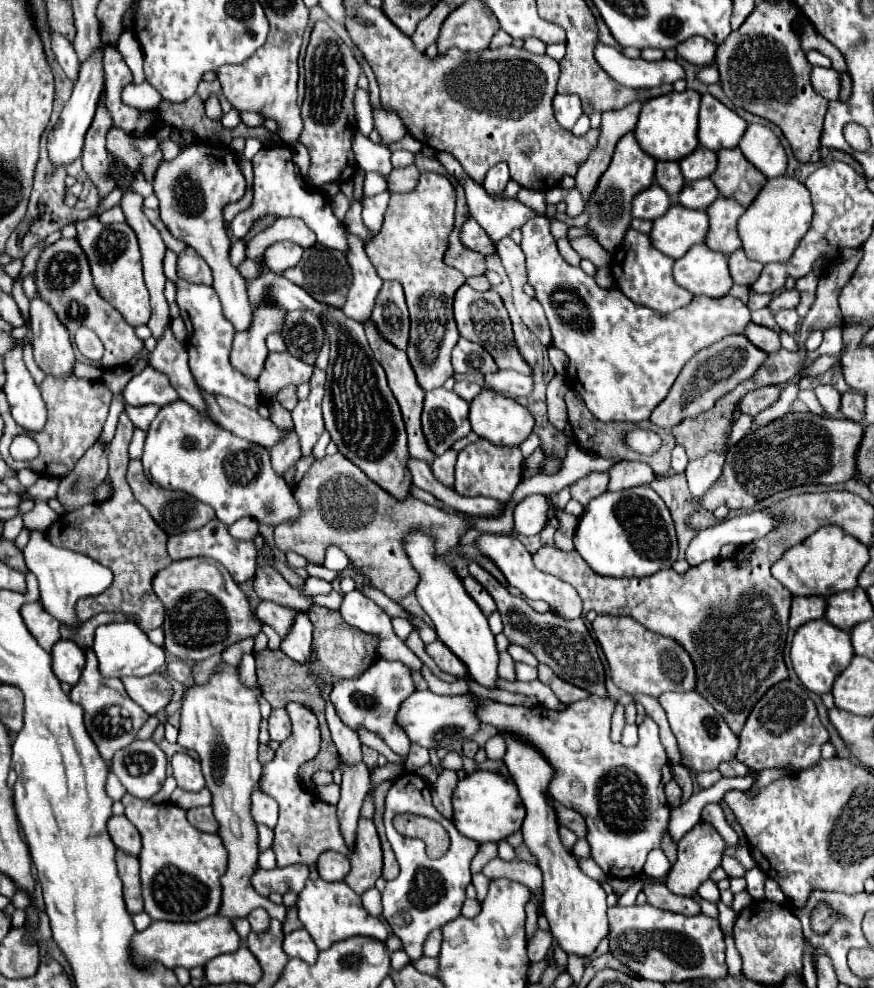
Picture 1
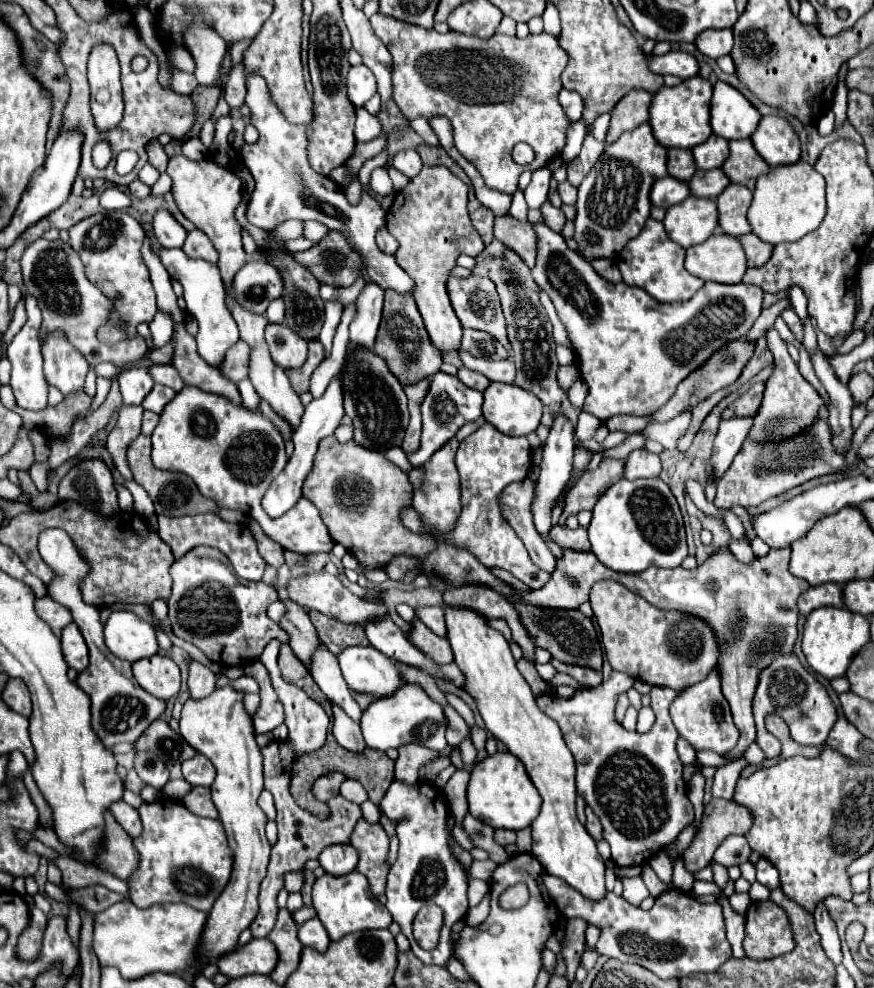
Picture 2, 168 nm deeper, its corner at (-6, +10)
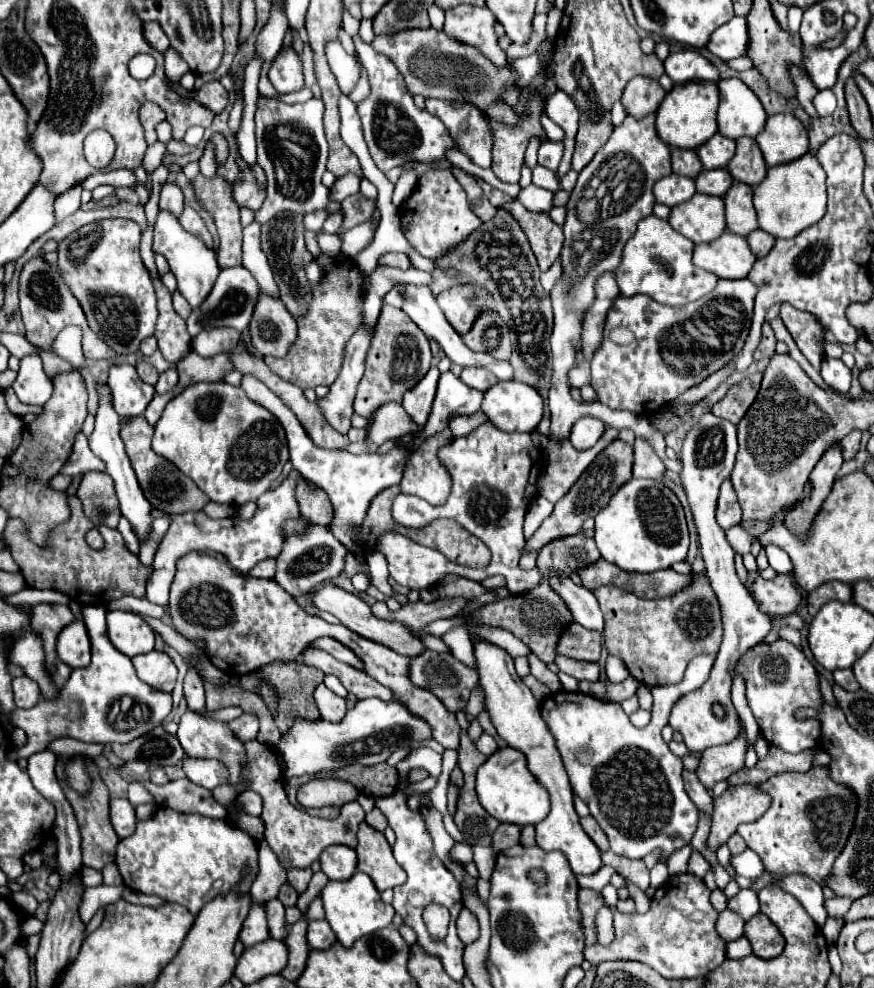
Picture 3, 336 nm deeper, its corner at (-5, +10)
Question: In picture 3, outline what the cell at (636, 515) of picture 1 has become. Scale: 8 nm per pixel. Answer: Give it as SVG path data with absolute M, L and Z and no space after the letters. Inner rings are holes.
M629 480L595 516L595 542L601 558L625 572L655 572L685 560L689 532L677 496L659 480Z

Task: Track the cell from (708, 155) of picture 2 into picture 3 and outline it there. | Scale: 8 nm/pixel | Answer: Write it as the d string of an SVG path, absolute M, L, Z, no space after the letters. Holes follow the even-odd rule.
M715 134L711 140L701 144L695 152L697 152L701 164L707 170L711 170L711 168L727 168L729 160L735 154L735 142L721 136L721 134Z

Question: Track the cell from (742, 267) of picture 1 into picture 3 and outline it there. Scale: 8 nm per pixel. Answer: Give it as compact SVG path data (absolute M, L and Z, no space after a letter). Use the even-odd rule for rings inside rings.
M755 230L755 232L751 232L751 234L747 236L747 242L749 242L749 248L751 248L751 252L755 254L755 258L763 258L763 256L767 256L769 250L773 248L775 238L769 236L769 234L763 232L763 230Z

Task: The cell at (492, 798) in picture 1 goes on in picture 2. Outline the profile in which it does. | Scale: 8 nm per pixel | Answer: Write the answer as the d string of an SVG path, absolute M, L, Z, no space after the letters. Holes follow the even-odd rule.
M496 752L494 756L484 758L470 772L468 782L468 810L478 820L494 828L522 830L530 826L540 812L542 798L534 784L530 782L524 764L510 752Z

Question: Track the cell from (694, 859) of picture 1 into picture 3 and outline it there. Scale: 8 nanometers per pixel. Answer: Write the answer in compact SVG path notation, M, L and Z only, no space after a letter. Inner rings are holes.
M733 786L725 790L713 800L713 826L707 838L707 848L717 852L717 848L735 834L739 824L759 820L769 804L771 798L763 792L759 794L757 786Z

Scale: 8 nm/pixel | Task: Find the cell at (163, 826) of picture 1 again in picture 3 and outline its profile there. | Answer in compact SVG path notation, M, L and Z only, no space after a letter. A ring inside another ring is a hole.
M157 808L151 818L137 824L133 836L119 842L115 864L127 888L149 888L149 894L159 896L167 902L177 902L191 914L199 914L199 910L207 902L211 902L219 894L227 894L231 886L241 884L245 892L251 888L251 882L257 876L257 842L229 820L213 820L201 814L181 814L175 810ZM245 866L251 868L251 874L245 874L243 878Z

